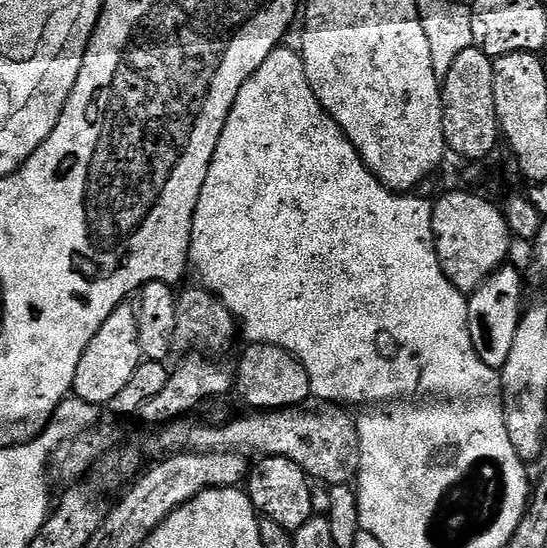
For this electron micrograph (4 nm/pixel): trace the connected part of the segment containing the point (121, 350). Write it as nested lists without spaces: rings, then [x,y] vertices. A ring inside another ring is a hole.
[[[131,303],[117,306],[113,315],[101,323],[101,331],[89,339],[89,347],[85,347],[85,355],[81,355],[81,363],[77,363],[77,375],[73,379],[74,396],[85,399],[85,403],[110,406],[113,395],[128,385],[133,371],[137,371],[139,362],[144,360],[135,311],[136,306]]]

